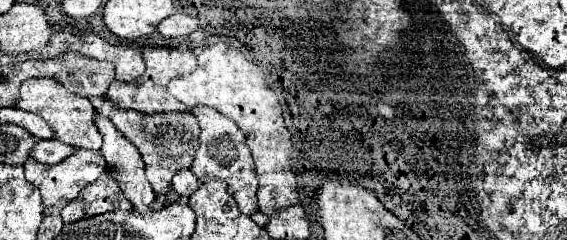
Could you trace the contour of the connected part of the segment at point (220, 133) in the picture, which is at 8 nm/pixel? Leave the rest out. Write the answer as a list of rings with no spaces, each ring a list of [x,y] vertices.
[[[194,107],[192,113],[198,117],[200,123],[200,149],[196,151],[194,163],[192,163],[192,173],[198,179],[220,179],[228,185],[228,193],[234,197],[234,201],[238,203],[238,209],[244,215],[252,215],[258,209],[258,199],[256,199],[256,191],[258,191],[258,177],[254,173],[254,163],[252,163],[252,155],[250,149],[244,141],[244,133],[236,129],[236,125],[226,119],[222,113],[218,113],[212,107]]]

